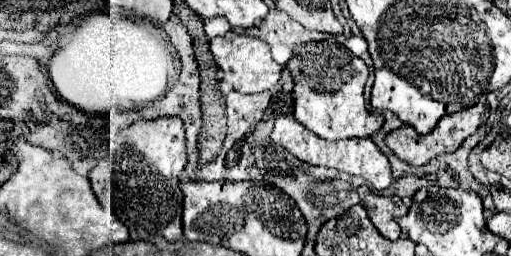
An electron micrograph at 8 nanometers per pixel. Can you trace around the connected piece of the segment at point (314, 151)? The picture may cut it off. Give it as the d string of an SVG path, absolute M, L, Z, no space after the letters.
M293 115L287 117L277 117L275 119L275 129L271 133L271 139L279 145L283 145L287 151L291 151L297 159L309 163L309 165L323 165L323 167L333 167L337 171L345 171L351 175L359 175L367 179L377 191L383 191L391 185L391 165L389 159L381 153L381 149L375 145L373 139L353 139L353 141L323 141L315 137L307 127L299 125L299 121Z

